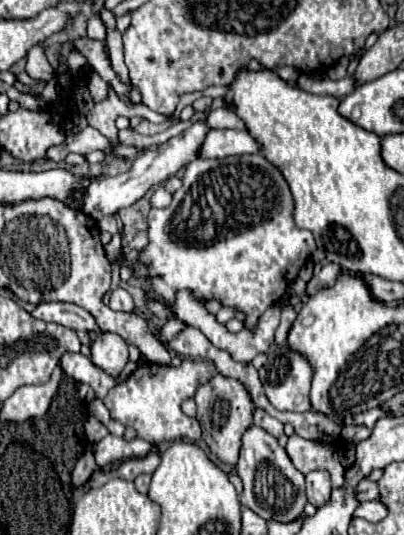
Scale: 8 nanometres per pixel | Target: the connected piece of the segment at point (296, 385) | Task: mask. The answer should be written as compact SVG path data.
M270 346L266 352L268 360L266 364L258 370L264 392L270 400L270 404L276 410L292 410L292 412L308 412L310 410L310 400L308 400L308 390L310 390L310 380L312 380L312 366L310 362L300 356L298 352L290 350L288 346Z

